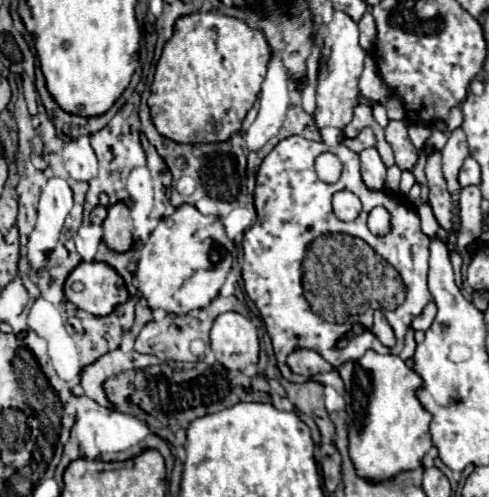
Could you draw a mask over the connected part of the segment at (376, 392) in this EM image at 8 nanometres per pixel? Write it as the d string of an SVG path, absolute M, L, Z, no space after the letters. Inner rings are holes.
M365 352L363 358L343 364L339 374L345 382L349 440L365 438L363 454L351 454L357 474L367 480L385 480L401 470L419 468L425 452L433 446L429 434L431 414L417 396L417 390L423 388L421 376L399 356L377 352Z

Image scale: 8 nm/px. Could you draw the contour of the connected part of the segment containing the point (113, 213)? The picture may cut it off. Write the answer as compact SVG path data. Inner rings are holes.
M113 204L103 222L103 242L113 252L127 252L133 248L133 220L125 204Z

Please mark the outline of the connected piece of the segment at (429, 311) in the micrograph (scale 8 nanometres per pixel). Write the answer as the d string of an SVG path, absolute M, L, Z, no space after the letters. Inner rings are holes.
M431 300L425 308L423 308L423 312L413 320L413 328L415 330L427 330L429 326L431 326L431 322L433 322L433 318L435 318L435 312L437 312L437 308L435 308L435 302Z

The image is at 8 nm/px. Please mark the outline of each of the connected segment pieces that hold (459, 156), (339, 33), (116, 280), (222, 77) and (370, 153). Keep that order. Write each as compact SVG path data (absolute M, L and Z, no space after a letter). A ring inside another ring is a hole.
M461 128L453 130L445 148L441 150L441 158L443 158L443 176L447 182L447 190L451 194L451 202L453 202L453 230L447 232L447 248L449 252L457 252L457 234L459 234L459 170L463 166L463 160L469 156L467 150L467 142L465 142L465 134Z
M335 12L331 24L327 24L327 40L325 46L331 48L331 54L324 55L327 59L327 76L325 80L319 80L317 86L317 110L315 110L315 124L319 128L323 126L333 126L343 130L351 118L353 118L353 108L361 102L359 100L359 90L357 82L363 70L363 50L359 46L359 30L357 24L343 12Z
M81 262L65 282L65 296L89 314L107 316L115 306L127 302L129 292L123 278L111 266L103 262ZM75 284L79 284L79 290L75 290Z
M197 12L183 16L175 22L175 32L163 48L157 72L151 84L149 108L159 134L183 144L197 142L223 142L229 140L239 128L247 112L253 108L261 82L271 60L271 48L261 30L247 26L241 18L231 18L221 12Z
M367 148L361 152L361 176L363 182L373 190L385 188L385 164L377 152L377 148Z

